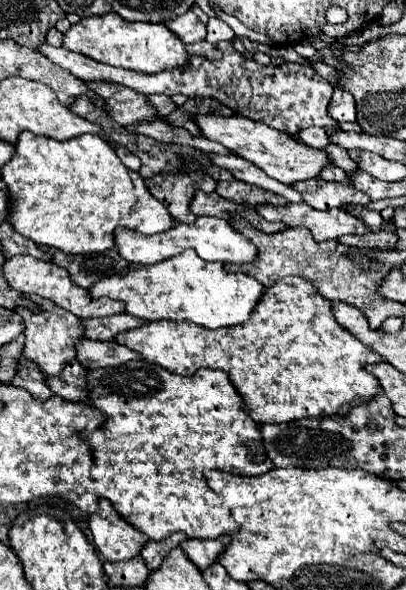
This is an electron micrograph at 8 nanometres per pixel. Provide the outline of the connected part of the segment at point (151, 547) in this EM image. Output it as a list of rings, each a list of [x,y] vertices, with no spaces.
[[[174,533],[174,535],[170,535],[170,537],[164,539],[164,541],[148,541],[148,543],[144,545],[144,549],[142,549],[142,557],[144,557],[148,569],[150,569],[150,571],[156,571],[156,569],[164,563],[166,555],[168,555],[174,547],[178,547],[182,541],[186,541],[186,539],[190,539],[190,537],[188,537],[188,535],[182,535],[182,533]]]

